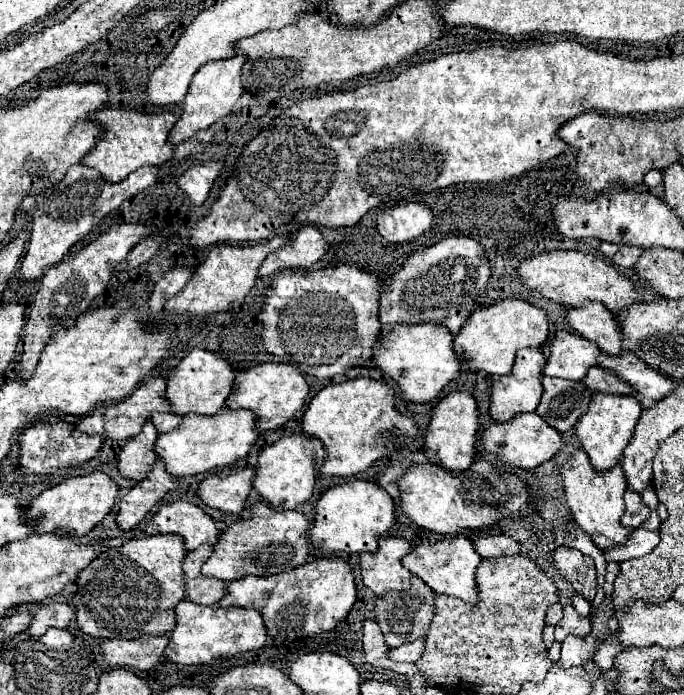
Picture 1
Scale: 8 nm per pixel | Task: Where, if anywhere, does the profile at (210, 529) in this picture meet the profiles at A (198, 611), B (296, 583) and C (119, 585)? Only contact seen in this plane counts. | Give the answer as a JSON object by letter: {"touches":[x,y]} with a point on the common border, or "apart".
{"A":"apart","B":"apart","C":{"touches":[172,533]}}

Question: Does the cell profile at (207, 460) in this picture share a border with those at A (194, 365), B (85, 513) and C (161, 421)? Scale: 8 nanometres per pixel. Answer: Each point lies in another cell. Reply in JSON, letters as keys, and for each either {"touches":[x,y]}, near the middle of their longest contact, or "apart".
{"A":{"touches":[204,414]},"B":"apart","C":{"touches":[173,428]}}

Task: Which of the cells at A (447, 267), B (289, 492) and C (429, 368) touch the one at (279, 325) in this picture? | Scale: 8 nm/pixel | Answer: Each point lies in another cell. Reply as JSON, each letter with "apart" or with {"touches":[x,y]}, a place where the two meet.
{"A":{"touches":[380,302]},"B":"apart","C":{"touches":[374,345]}}

